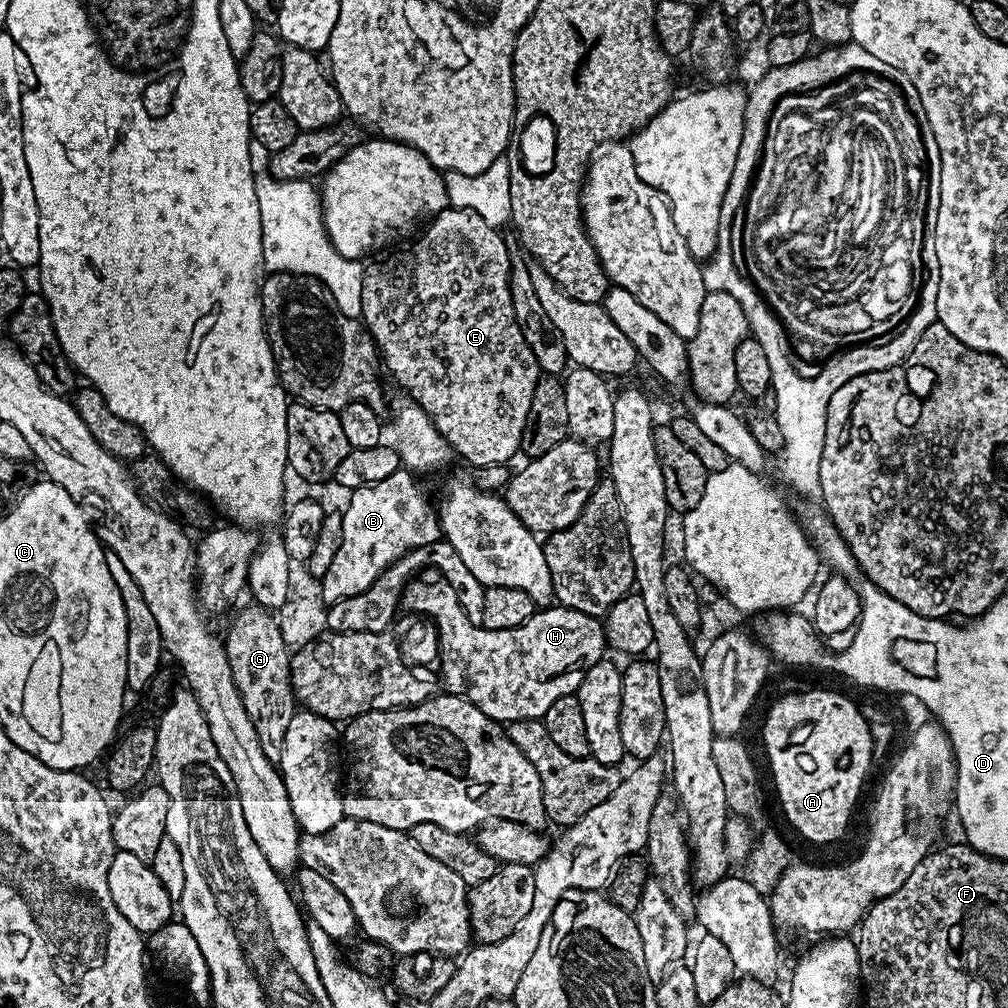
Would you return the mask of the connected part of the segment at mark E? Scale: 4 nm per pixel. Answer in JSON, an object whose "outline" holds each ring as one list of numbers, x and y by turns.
{"outline":[[449,206,437,216,432,217,427,227,411,241,413,244,405,252,396,252,393,256,386,257,385,260,373,259,371,262,365,263,362,278,360,316,364,327,367,328,376,344,379,359,382,361,387,375,389,372,404,387,401,389,406,395,414,402,418,402,422,406,422,410,426,410,432,424,440,431,442,438,446,438,453,453,457,457,461,456,462,459,476,464,477,469,488,468,491,464,507,465,508,459,520,452,520,439,523,428,526,426,527,415,530,413,530,402,534,395,535,384,542,375,538,362,534,358,530,346,526,346,526,338,522,338,522,330,514,318,514,306,510,298,512,256,510,251,508,252,507,242,500,237,500,234,502,234,501,229,490,226,490,222,486,222,486,218,478,218,478,214,465,208]]}

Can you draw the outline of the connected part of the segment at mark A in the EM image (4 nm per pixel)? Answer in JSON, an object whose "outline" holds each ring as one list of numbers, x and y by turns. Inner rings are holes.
{"outline":[[792,692,789,696,784,696,781,700,776,700,772,704,772,709,768,712,768,717,764,720,764,744,768,747,768,764,772,767,772,780,776,783,776,792,780,795,780,808,784,811,784,816,809,840,812,844,832,844,848,828,848,823,852,820,852,811,856,808,856,803,860,800,860,791,864,788,864,779,868,776,868,771,874,768,874,749,870,730,866,726,866,718,861,705,855,704,848,696,843,696,840,692]]}

